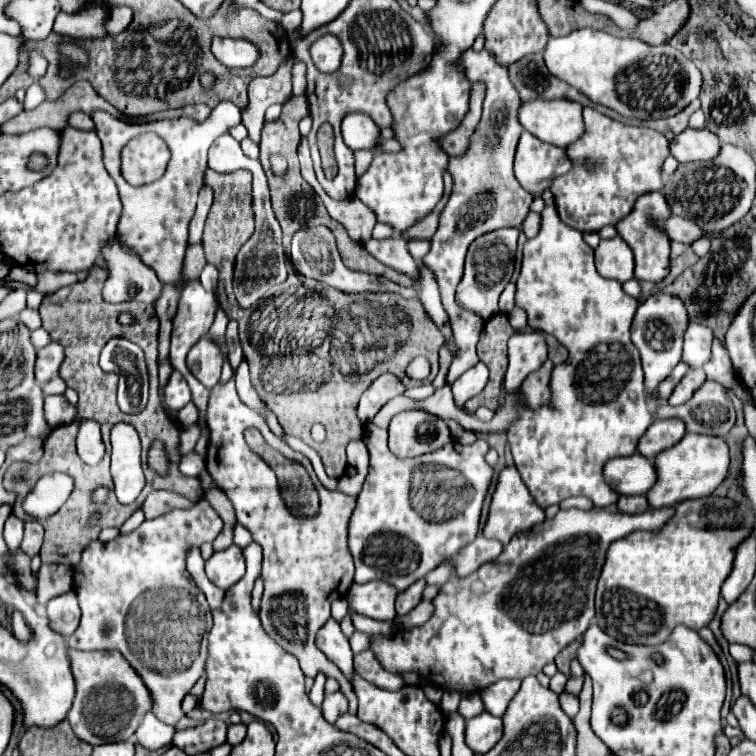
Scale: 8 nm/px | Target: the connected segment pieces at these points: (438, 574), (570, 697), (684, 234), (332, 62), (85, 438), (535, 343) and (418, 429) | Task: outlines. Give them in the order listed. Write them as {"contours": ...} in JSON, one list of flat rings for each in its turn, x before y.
{"contours":[[[442,563,442,565,436,567,432,573,426,575,426,583,428,583,428,585,444,585,452,575,454,575,452,563]],[[562,691,562,693,560,693,560,705,562,705,564,713,568,713,568,717,570,717,570,719,574,719,574,717,576,717,576,713,578,713,578,705,580,705,578,695]],[[672,217,672,219,664,221,662,229,670,235,672,241,680,241,686,245,692,245,696,239,708,235,700,225,696,225,690,219,684,219,684,217]],[[324,35,310,45,310,55,318,71,334,73,342,65,342,43,334,35]],[[88,419,80,425,78,455,88,465,96,465,104,457,104,443,100,437,100,425,96,421]],[[514,333,508,341,508,367,504,377,504,389,517,391,526,377,540,369,548,359,548,345,544,335,538,333]],[[410,409,394,415,388,433,390,451,402,459,432,453,452,441,446,421,422,409]]]}

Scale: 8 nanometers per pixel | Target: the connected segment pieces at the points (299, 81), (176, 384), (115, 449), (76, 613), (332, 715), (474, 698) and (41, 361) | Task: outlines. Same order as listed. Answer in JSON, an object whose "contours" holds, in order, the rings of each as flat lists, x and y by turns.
{"contours":[[[296,63,292,67,292,83,294,83,294,95,304,95,306,91,306,65]],[[178,371,172,373,172,377,164,389,164,395,166,395,166,405,170,411,178,411,190,401,190,387]],[[116,423,110,431,112,441,112,477,114,491,120,503,132,503,144,489,142,445,130,423]],[[74,591,58,595,50,601,50,627,64,637,70,637,80,623,80,607]],[[336,691,336,693,324,697,322,713,330,723,334,723,338,719,338,715,346,713,346,709,348,709,348,699,342,695,342,691]],[[476,693,476,695,462,695,462,703,460,703,458,713,460,713,464,719,472,719,472,717,484,713,484,711,486,711,486,709,484,709,484,701,482,701,480,693]],[[56,341,48,343,46,347,38,349,38,359,36,359,36,381,38,383,48,383,54,373,58,373,60,363,64,361,64,347]]]}

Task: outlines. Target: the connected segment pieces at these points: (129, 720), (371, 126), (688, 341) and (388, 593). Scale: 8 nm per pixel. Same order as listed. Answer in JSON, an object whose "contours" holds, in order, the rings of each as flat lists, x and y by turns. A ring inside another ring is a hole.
{"contours":[[[68,651,72,675,76,681,76,697,72,709,68,711,68,721,76,737,90,745,126,741,134,735,140,719,150,711,148,689,142,685,140,675,132,671,130,663,120,655,120,651],[122,687,130,695,122,695]],[[352,113,346,115,342,121,342,135,344,143,352,151,370,149,374,153,380,151,380,127,364,113]],[[692,321,688,325,686,337,684,337,684,363,690,369,700,369,704,363,710,361,710,347,712,347,714,335,704,327,700,321]],[[386,581,352,583,348,591,348,607,358,615,366,615,378,621,396,619,394,599,396,589]]]}

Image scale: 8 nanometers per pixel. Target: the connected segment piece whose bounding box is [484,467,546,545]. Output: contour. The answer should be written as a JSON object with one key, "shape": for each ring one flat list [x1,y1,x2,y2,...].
{"shape":[[506,467,498,477,496,493,494,493,492,503,490,503,490,515,488,515,488,521,486,521,486,527,484,527,484,537,498,539,502,545,506,545,506,543,510,543,510,539,514,535,518,535,522,531,528,531,534,525,544,523,544,519,546,519,544,509,540,505,536,505,528,487,520,479,518,471,514,467]]}

